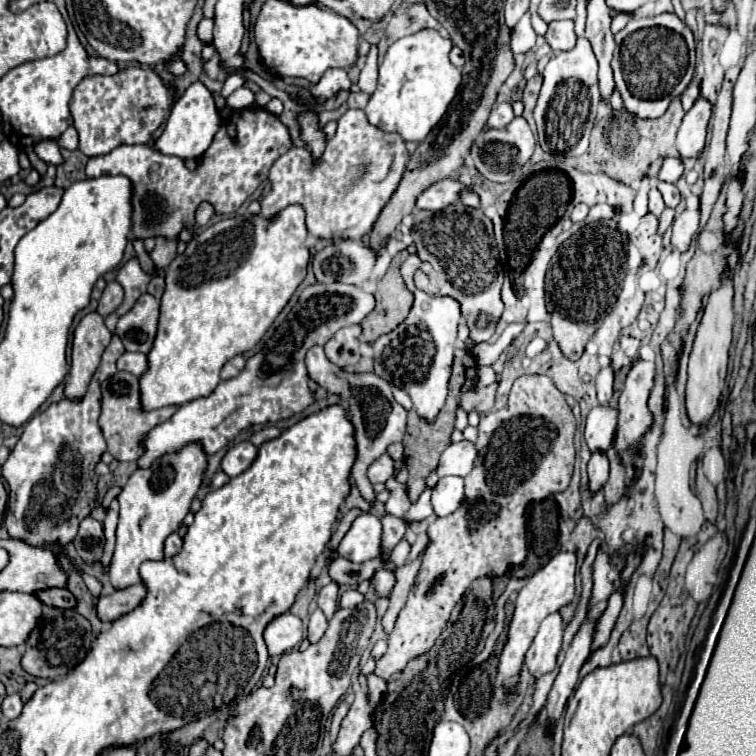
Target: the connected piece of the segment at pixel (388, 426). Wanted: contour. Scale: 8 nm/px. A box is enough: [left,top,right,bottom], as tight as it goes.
[306,346,406,508]

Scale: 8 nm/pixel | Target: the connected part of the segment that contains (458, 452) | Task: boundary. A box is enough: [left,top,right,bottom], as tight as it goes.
[436,440,476,478]

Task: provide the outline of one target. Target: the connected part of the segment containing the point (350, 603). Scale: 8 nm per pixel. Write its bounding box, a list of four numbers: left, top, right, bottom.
[340,590,362,608]

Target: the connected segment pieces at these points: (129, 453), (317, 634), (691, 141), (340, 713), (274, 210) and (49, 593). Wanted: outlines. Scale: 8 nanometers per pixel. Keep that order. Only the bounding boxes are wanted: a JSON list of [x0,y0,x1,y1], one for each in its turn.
[[100,372,176,462],[308,608,328,644],[678,96,710,158],[330,692,354,740],[262,110,410,242],[36,588,78,608]]

